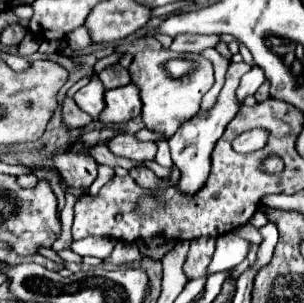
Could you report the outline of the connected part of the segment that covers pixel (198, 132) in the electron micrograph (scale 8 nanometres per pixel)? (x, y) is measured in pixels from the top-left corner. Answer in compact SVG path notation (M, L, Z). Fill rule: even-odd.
M230 63L228 67L228 73L226 73L226 83L222 87L222 93L218 97L218 103L212 111L208 111L208 119L196 119L192 117L190 121L186 121L172 137L170 137L170 153L172 153L172 161L176 167L180 167L180 185L176 187L182 195L194 195L198 193L206 179L208 179L208 173L210 173L210 155L212 155L212 149L216 145L216 141L220 139L220 135L224 133L226 125L234 119L234 115L238 113L238 107L234 105L234 91L240 83L240 77L244 73L248 73L252 67L248 63Z

